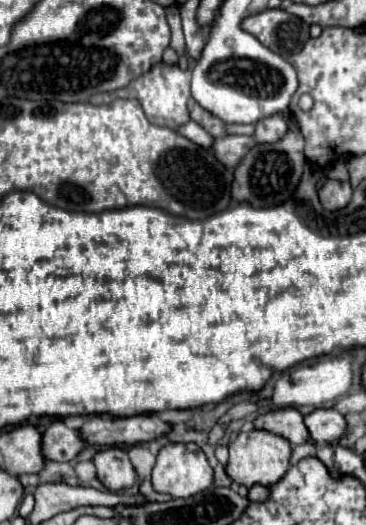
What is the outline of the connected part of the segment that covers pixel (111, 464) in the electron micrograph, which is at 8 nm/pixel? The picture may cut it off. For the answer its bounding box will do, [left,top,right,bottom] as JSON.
[93,448,137,492]

